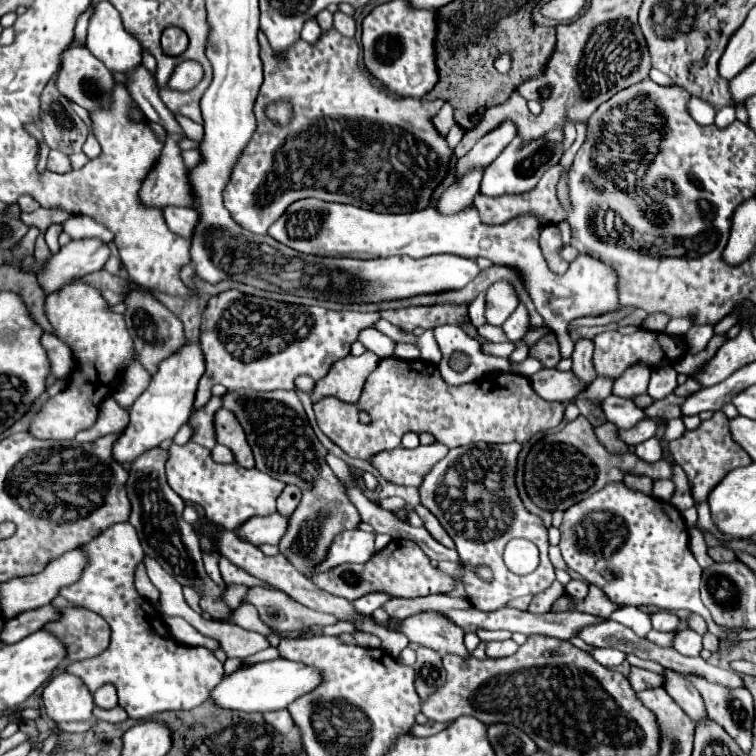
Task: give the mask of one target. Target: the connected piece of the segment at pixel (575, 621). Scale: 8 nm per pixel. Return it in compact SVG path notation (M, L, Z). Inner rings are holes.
M504 606L496 612L482 612L476 608L468 608L468 610L446 610L444 612L448 618L452 618L452 622L456 622L464 632L474 632L478 628L486 628L486 630L510 630L510 632L522 632L522 634L544 634L544 636L554 636L560 640L570 640L576 638L578 632L586 626L598 624L604 618L594 616L594 614L584 614L584 612L544 612L544 614L532 614L532 612L520 612L516 608Z

